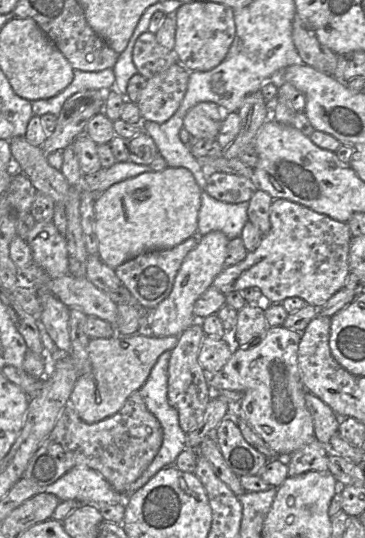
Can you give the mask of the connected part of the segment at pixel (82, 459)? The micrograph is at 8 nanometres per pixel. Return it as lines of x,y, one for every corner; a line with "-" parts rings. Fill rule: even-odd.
139,390
133,392
115,414
93,424
82,421
68,404
29,461
23,477
45,487
73,467
85,465
100,473
116,492
127,494
130,485
152,463
162,441
162,426
146,407

